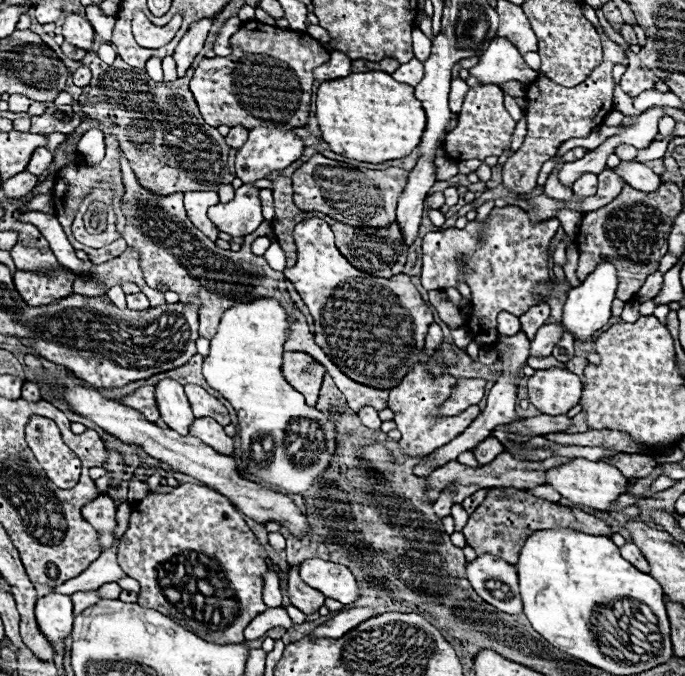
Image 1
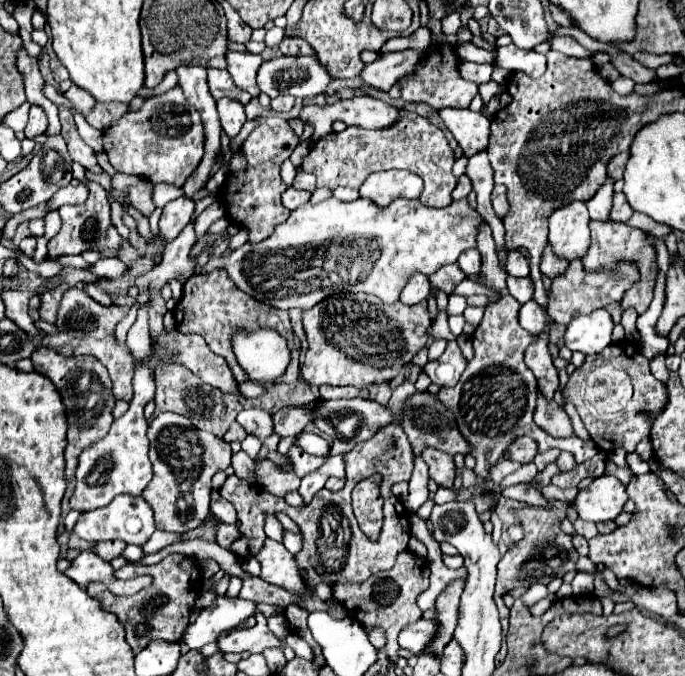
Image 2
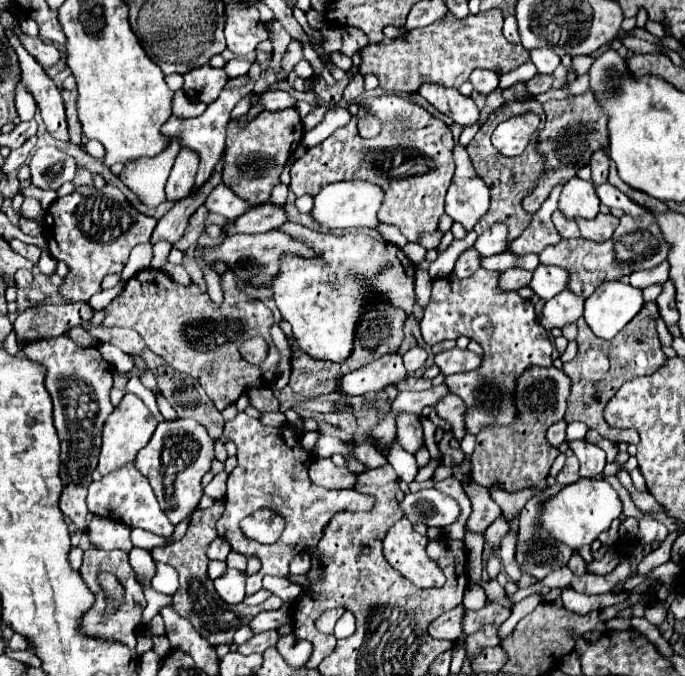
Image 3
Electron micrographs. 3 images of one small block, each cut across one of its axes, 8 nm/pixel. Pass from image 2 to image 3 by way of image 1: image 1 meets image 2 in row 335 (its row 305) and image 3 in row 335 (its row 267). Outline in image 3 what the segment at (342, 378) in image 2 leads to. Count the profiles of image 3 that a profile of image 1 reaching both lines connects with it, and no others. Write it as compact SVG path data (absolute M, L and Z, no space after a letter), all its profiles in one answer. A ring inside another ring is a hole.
M286 222L286 224L282 224L282 226L280 226L280 232L284 232L284 234L290 234L290 236L292 236L294 240L298 240L298 242L302 242L304 246L308 246L308 248L310 248L310 250L314 250L314 254L316 254L314 258L302 258L302 256L296 256L296 254L290 254L290 252L286 252L286 254L282 254L282 258L280 258L280 268L278 268L278 274L276 274L274 278L272 278L272 290L274 290L274 300L276 300L276 306L278 306L278 310L282 312L282 318L284 318L286 322L290 322L290 324L292 324L292 332L294 332L294 338L296 338L296 342L298 342L298 346L300 346L300 350L304 350L306 354L310 354L310 356L314 356L314 358L322 358L322 360L332 360L332 362L340 362L340 360L346 360L346 356L350 356L350 352L352 352L352 338L354 338L354 324L358 322L358 316L360 316L360 312L362 312L362 306L364 306L364 304L366 304L366 302L368 302L368 300L372 298L372 292L374 292L374 290L376 290L376 292L382 292L382 294L386 294L386 296L388 296L388 298L390 298L390 300L394 302L394 306L400 306L400 308L402 308L402 310L404 310L404 312L406 312L408 316L412 314L412 306L414 306L414 302L416 302L416 294L414 294L414 272L416 272L416 266L414 266L414 264L412 264L412 262L410 262L410 260L406 258L406 254L404 254L404 252L402 252L402 250L398 248L398 246L394 246L394 244L390 244L390 242L386 242L386 240L382 240L380 236L374 236L374 234L364 234L364 232L360 232L360 234L346 234L346 236L336 236L336 234L332 234L332 232L328 232L328 234L322 234L322 232L314 232L314 230L310 230L310 228L306 228L306 226L302 226L302 224L294 224L294 222ZM388 262L392 264L392 268L390 268L390 270L386 270L384 274L378 274L378 268L382 268L382 266L384 266L384 264L388 264ZM352 268L354 268L354 274L360 274L360 272L362 272L362 274L370 274L370 290L372 290L372 292L366 292L366 288L360 288L360 282L356 282L356 276L348 276L348 274L346 274L346 270L352 270Z

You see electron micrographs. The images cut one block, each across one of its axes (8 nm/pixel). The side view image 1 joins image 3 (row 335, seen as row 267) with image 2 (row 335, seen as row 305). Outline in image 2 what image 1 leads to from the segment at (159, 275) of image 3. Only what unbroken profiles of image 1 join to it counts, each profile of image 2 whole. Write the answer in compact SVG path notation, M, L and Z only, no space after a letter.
M216 268L210 274L206 274L204 278L190 276L184 284L182 298L174 308L174 318L176 318L176 328L182 334L190 334L190 332L200 334L206 340L206 344L210 346L212 352L224 356L238 382L246 382L246 374L242 372L242 366L238 364L238 360L234 360L234 352L230 350L230 336L234 336L234 332L252 332L252 330L258 330L258 328L274 328L280 336L286 336L286 342L290 344L290 354L292 354L290 364L288 364L286 372L282 374L282 380L278 380L278 386L298 382L300 340L292 332L288 312L272 308L266 302L258 302L256 298L250 298L246 292L238 290L236 284L228 278L224 268Z

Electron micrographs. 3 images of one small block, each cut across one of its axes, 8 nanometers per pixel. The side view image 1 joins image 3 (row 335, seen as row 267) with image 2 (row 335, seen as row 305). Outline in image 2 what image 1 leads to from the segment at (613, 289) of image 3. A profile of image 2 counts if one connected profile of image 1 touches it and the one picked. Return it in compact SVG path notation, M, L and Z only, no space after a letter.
M596 308L590 316L574 318L564 334L566 346L570 350L580 350L582 354L598 354L612 342L614 320L606 308Z

